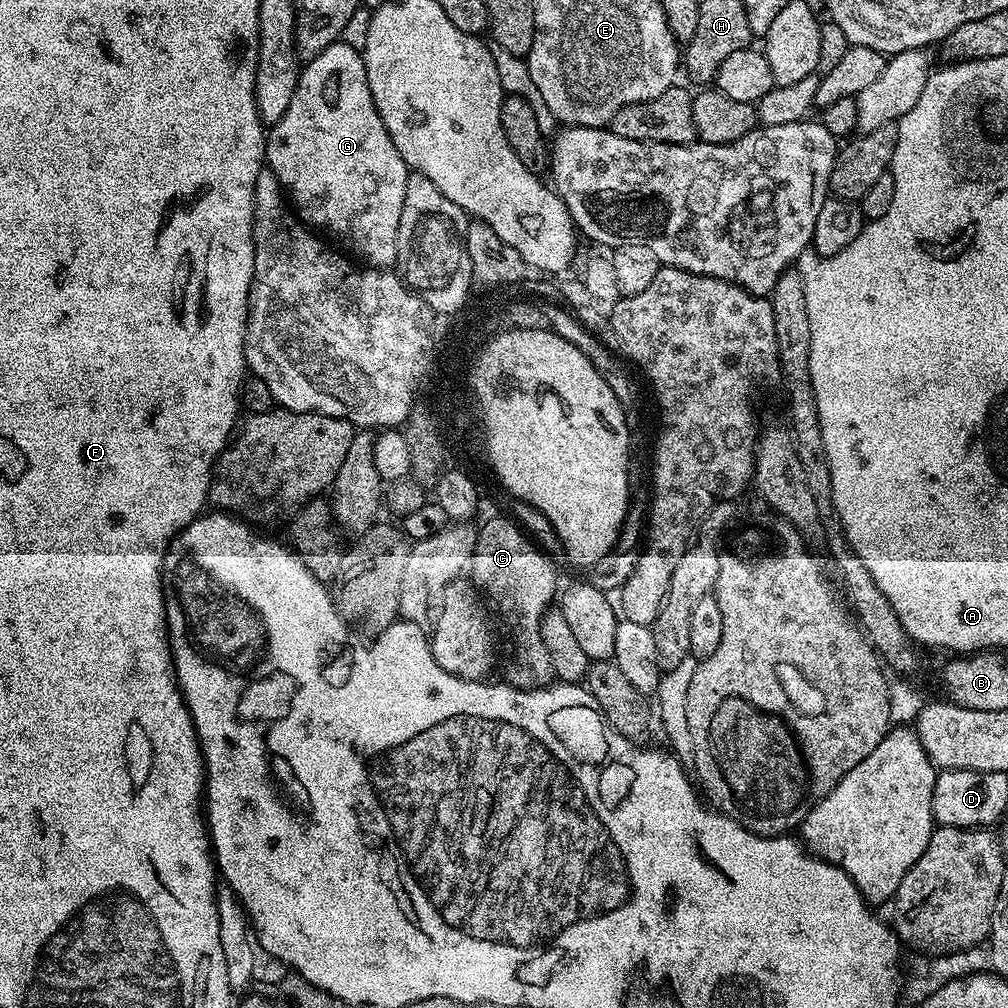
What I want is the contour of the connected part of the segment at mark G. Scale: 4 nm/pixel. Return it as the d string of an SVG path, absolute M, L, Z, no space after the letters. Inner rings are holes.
M337 42L326 46L326 50L322 50L322 54L318 54L301 67L296 89L290 98L290 106L286 106L286 114L282 114L282 118L278 118L278 122L267 129L264 142L264 159L267 171L276 175L281 188L284 189L287 199L290 201L291 207L309 228L319 230L321 233L329 232L333 236L333 238L331 237L333 241L341 240L345 244L345 246L343 245L345 249L352 248L353 253L351 252L351 255L359 258L365 265L388 270L396 262L398 218L402 218L402 198L406 198L406 182L408 181L410 169L407 162L402 158L402 154L398 154L398 146L394 146L394 142L374 106L374 98L370 94L370 86L366 78L363 55L357 49L355 52L350 45L344 43Z

